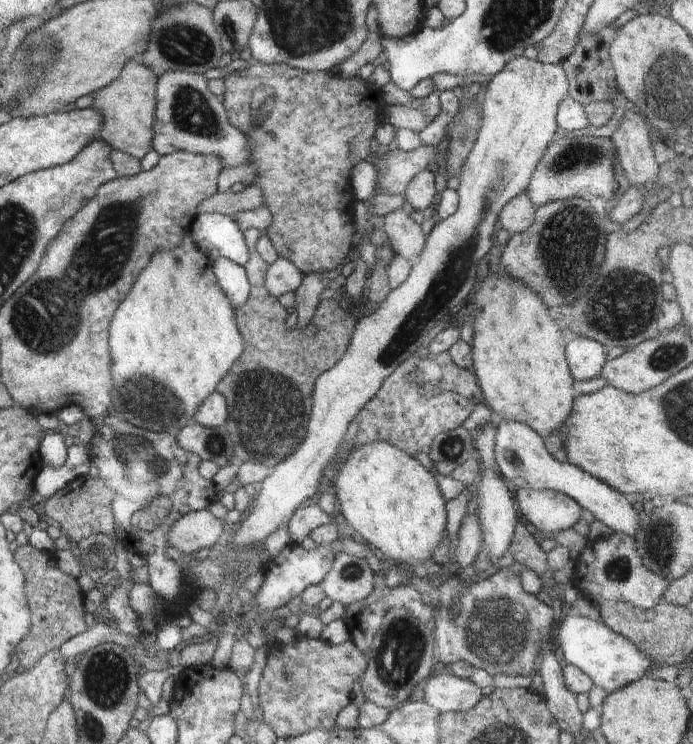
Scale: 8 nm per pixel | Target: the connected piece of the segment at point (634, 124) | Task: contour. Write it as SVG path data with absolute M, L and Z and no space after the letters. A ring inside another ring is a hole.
M635 109L624 110L624 117L617 130L610 136L618 150L618 159L626 180L634 186L646 186L656 182L659 165L654 159L648 137L645 115Z

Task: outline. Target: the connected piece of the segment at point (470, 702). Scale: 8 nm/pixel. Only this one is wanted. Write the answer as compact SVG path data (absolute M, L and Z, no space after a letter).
M444 673L431 675L423 683L423 687L424 702L441 713L470 710L483 697L474 682Z

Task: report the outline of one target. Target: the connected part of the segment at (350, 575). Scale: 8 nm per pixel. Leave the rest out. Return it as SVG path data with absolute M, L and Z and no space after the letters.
M340 551L320 585L325 596L348 607L364 600L374 590L376 582L377 575L365 558Z

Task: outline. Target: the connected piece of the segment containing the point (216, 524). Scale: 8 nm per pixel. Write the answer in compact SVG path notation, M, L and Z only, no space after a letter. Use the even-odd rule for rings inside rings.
M208 509L181 516L168 534L168 546L194 556L201 548L212 547L225 537L220 519Z

